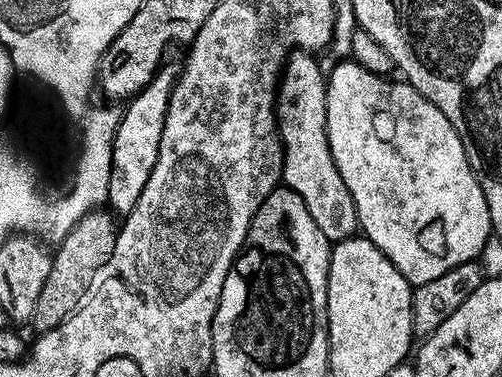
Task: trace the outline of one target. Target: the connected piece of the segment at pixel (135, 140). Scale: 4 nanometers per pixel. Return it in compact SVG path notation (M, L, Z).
M165 61L150 80L150 84L146 84L146 88L142 88L142 92L135 94L125 105L128 107L125 108L120 123L114 127L113 158L106 201L113 215L123 216L132 211L134 204L138 204L138 196L142 196L142 188L146 188L146 180L150 180L150 172L154 172L154 164L158 164L158 146L162 144L166 110L170 104L172 89L180 75L180 68L179 61Z

